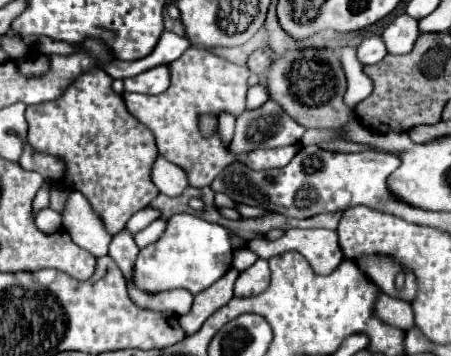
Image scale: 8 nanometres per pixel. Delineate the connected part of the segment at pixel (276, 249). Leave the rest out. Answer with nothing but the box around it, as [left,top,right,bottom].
[229,229,344,275]

